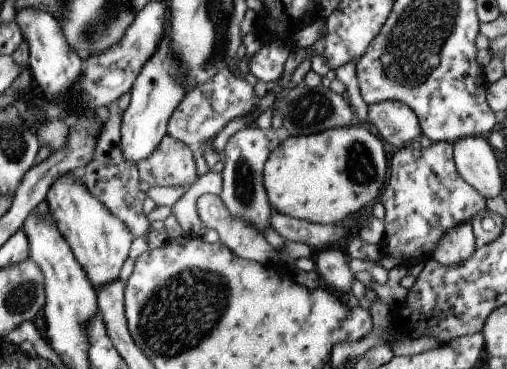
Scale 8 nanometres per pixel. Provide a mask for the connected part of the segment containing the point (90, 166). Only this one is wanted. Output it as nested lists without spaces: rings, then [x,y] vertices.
[[[113,101],[103,109],[103,113],[105,119],[100,134],[96,138],[94,154],[92,154],[90,162],[79,172],[81,183],[102,206],[128,228],[128,232],[132,234],[132,239],[145,238],[150,231],[148,220],[142,212],[145,194],[139,190],[139,178],[135,164],[126,162],[122,158],[122,152],[118,150],[121,110],[118,109],[117,102]]]

